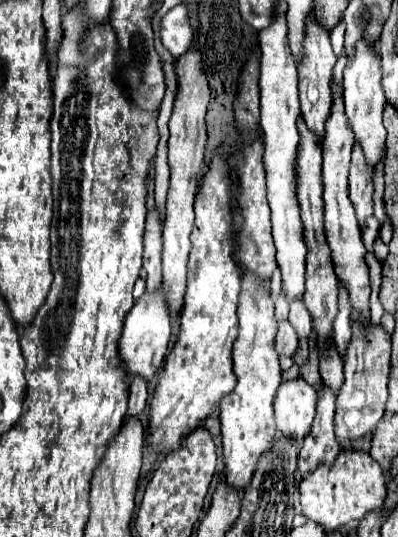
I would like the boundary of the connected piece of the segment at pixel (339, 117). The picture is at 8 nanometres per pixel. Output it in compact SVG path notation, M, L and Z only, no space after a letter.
M331 83L333 89L333 103L331 113L325 121L325 137L323 137L323 185L325 185L325 229L327 229L327 241L333 251L333 261L337 269L337 277L345 281L351 293L351 307L361 313L363 319L369 319L369 273L365 265L365 245L361 241L361 229L359 221L355 217L355 209L349 201L349 161L351 161L351 149L355 143L353 129L345 115L345 103L343 103L343 89L335 83Z

